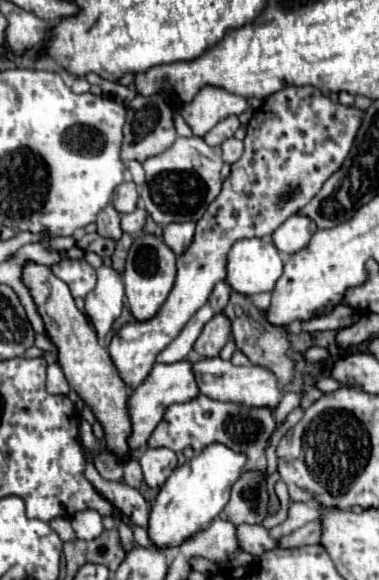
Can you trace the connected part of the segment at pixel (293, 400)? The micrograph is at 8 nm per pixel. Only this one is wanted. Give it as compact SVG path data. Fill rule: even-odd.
M286 392L286 396L284 396L284 400L278 404L278 408L274 410L274 420L276 420L276 428L278 426L282 426L282 422L284 422L284 418L292 412L292 408L294 406L298 406L300 404L300 400L302 400L302 392L298 392L298 394L294 394L294 392Z

